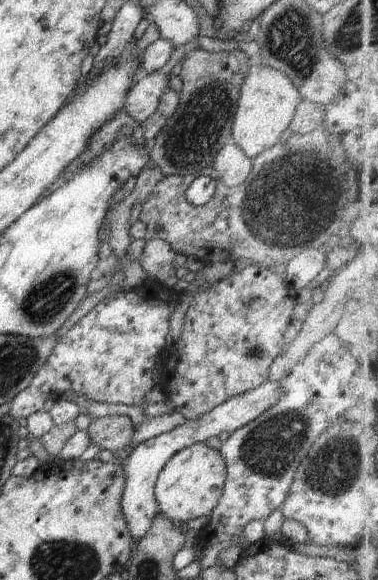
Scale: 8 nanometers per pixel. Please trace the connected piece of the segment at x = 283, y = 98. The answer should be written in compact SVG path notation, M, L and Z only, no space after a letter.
M251 64L243 86L240 86L239 102L232 128L233 142L250 159L259 156L267 148L280 142L281 134L289 128L297 105L301 101L300 92L287 80L287 76L283 76L283 72L277 72L267 66Z

